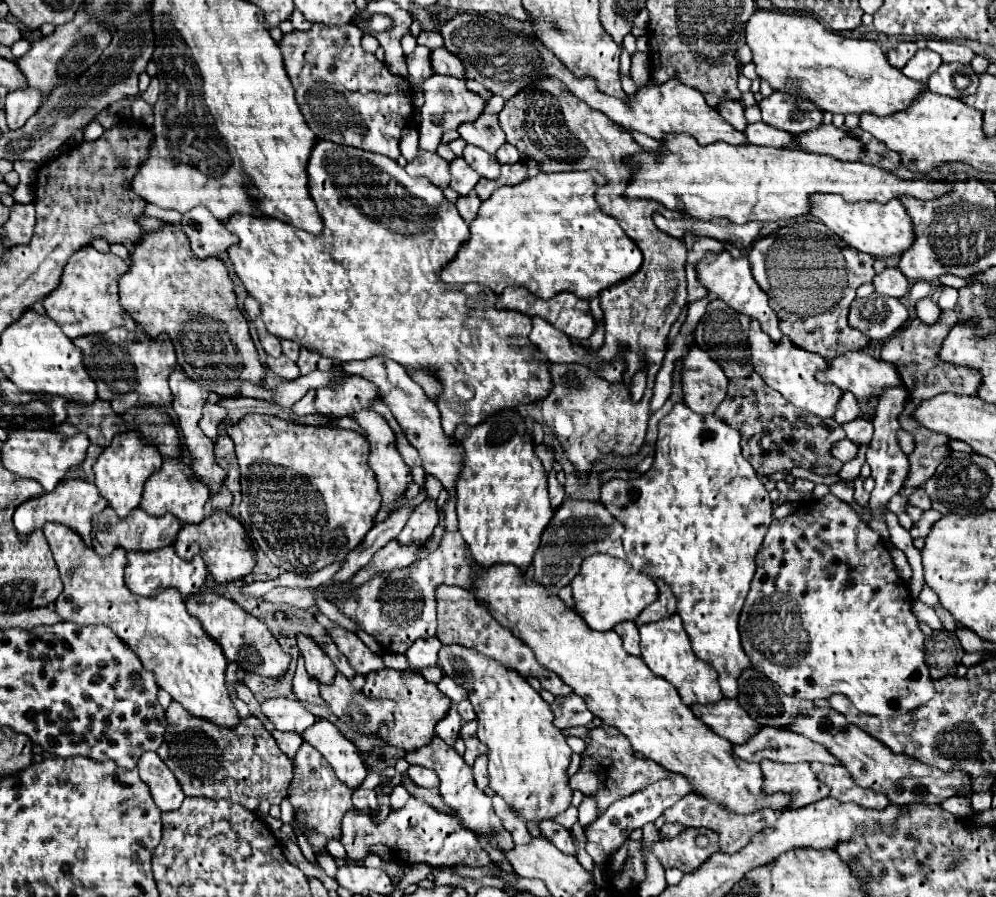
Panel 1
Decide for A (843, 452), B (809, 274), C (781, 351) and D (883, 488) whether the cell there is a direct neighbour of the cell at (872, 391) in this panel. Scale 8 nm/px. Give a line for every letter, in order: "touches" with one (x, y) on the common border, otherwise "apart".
A: apart
B: touches (846, 353)
C: touches (827, 383)
D: touches (885, 390)

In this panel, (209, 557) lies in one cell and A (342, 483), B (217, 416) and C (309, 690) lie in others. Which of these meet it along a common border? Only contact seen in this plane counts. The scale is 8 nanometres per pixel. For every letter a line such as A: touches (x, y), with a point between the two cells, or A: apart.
A: touches (246, 531)
B: apart
C: apart

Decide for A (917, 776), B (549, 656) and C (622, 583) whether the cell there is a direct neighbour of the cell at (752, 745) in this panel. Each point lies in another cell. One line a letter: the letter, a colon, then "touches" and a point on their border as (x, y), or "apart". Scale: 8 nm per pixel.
A: touches (816, 742)
B: touches (740, 759)
C: apart

